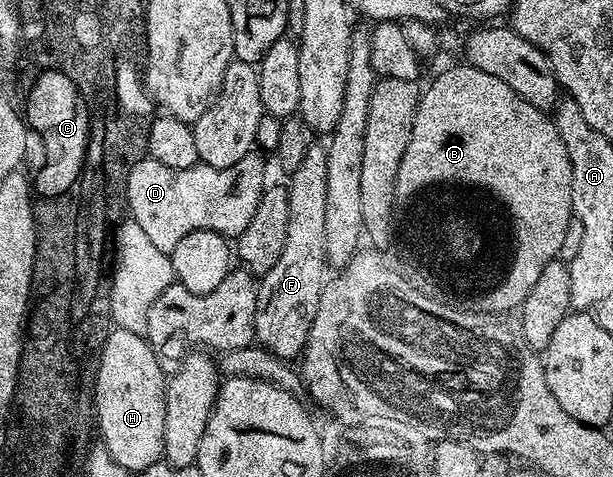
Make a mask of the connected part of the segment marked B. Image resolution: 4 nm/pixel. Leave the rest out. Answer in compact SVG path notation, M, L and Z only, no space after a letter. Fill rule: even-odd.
M469 65L461 66L440 72L424 87L416 109L416 121L412 121L412 137L408 137L408 149L404 149L404 157L400 161L393 202L402 233L402 238L398 241L398 259L402 262L400 271L410 284L420 289L420 293L447 303L450 307L456 307L459 311L506 315L521 308L528 293L532 293L532 285L540 281L540 273L544 273L546 266L558 259L560 245L564 242L564 233L568 230L568 221L572 218L574 209L572 161L568 161L568 149L564 149L564 141L560 141L560 133L553 118L543 108L524 101L524 97L508 89L508 85L500 81L500 77L492 77L492 73L484 73Z

